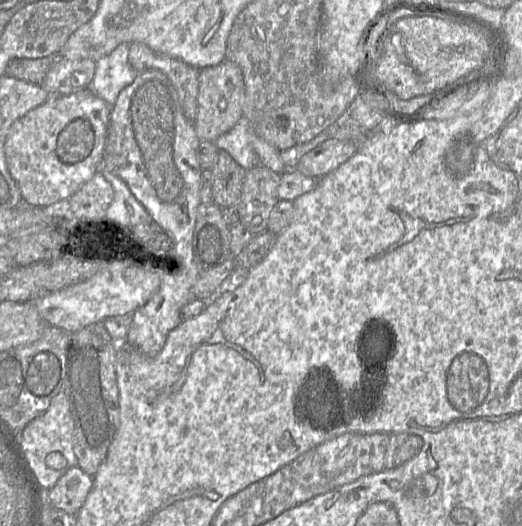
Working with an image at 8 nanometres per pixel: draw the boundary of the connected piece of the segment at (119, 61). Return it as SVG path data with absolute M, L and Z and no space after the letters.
M121 43L109 55L96 61L95 76L86 87L111 107L122 89L138 74L129 63L129 51L130 43Z

